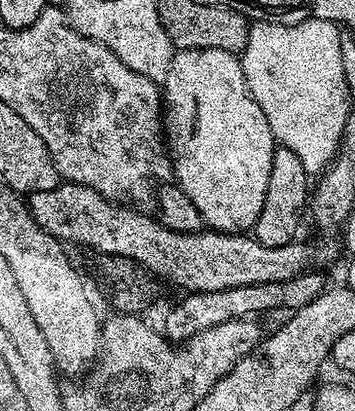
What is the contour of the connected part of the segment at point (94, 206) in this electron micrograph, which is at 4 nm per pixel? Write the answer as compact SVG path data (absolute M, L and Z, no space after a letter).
M58 183L55 190L43 190L32 193L28 197L29 212L33 221L43 232L53 236L56 240L69 244L82 244L85 248L97 252L101 256L122 256L131 258L142 268L153 273L154 277L162 281L170 280L173 284L185 288L186 293L214 292L215 290L231 290L235 286L255 286L267 282L287 282L299 274L310 271L314 266L321 266L324 260L333 260L339 252L339 244L329 238L326 244L284 244L283 246L263 246L256 238L249 234L234 234L231 232L214 232L202 230L199 232L176 232L162 224L160 219L140 216L132 207L120 202L108 200L82 184Z

